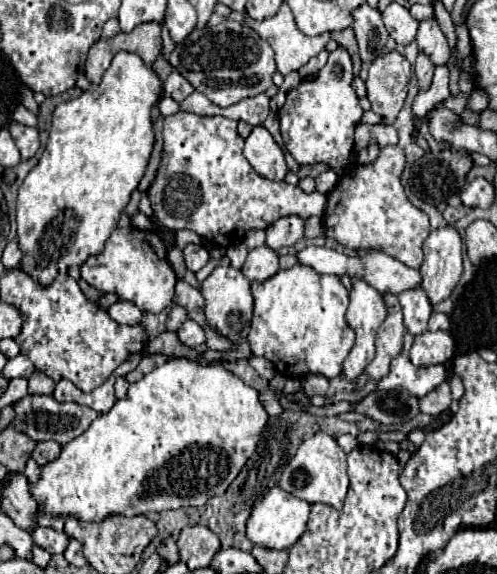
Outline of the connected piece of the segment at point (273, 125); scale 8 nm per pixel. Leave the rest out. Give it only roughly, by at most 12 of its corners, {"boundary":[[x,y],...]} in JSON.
{"boundary":[[276,114],[268,117],[264,126],[274,137],[278,145],[283,145]]}

